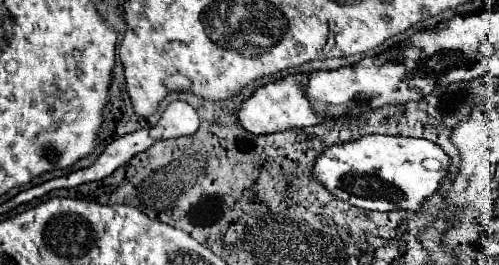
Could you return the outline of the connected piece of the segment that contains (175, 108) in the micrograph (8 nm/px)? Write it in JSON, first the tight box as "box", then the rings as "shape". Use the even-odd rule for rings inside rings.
{"box":[158,101,200,139],"shape":[[[172,101],[158,125],[164,129],[164,139],[172,139],[172,137],[182,137],[182,135],[192,135],[198,131],[198,125],[200,125],[200,119],[198,119],[198,113],[196,109],[186,103],[186,101]]]}

